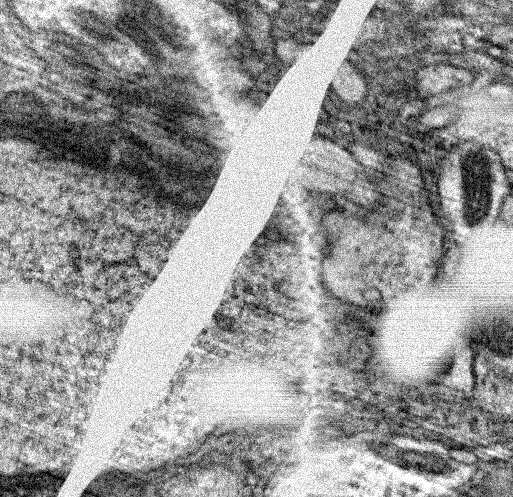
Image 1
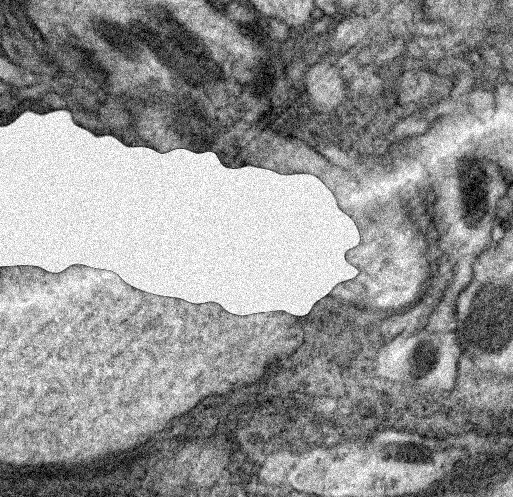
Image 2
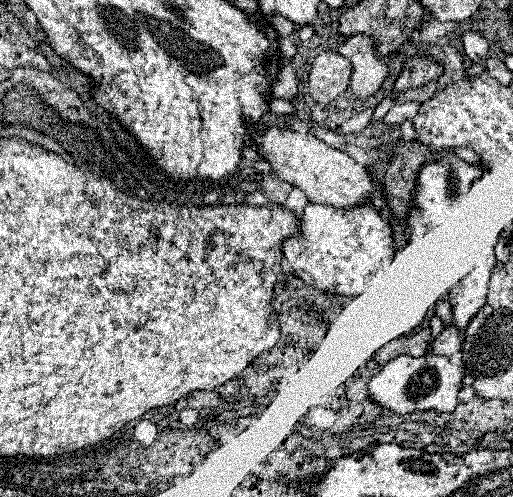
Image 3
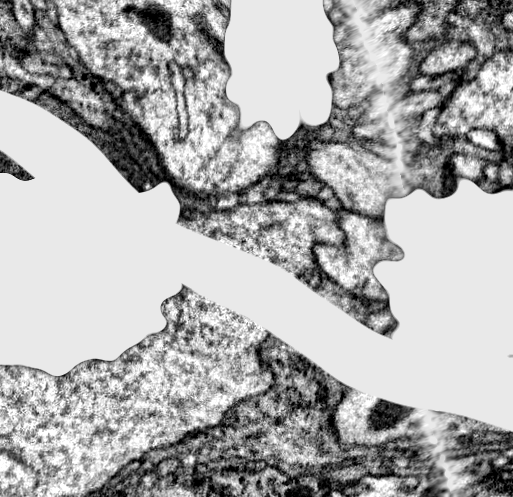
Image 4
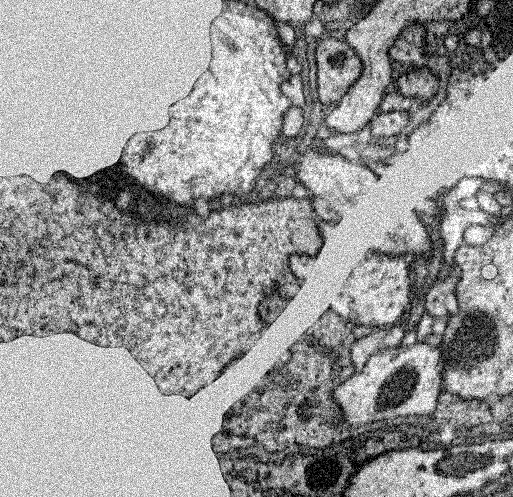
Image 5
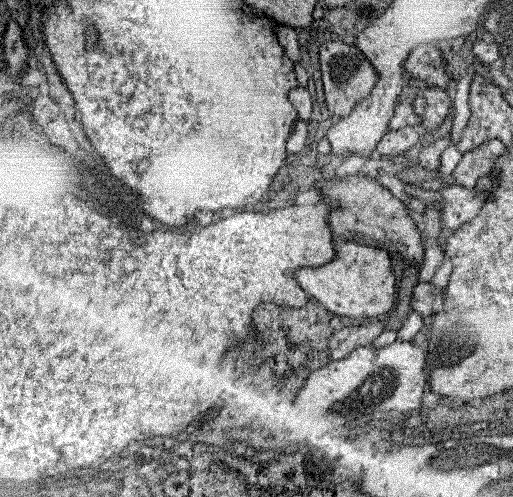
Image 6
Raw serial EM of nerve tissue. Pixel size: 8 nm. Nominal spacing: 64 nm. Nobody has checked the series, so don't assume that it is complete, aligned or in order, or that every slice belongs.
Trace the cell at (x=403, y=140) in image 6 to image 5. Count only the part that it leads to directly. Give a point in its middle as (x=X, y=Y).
(x=384, y=124)

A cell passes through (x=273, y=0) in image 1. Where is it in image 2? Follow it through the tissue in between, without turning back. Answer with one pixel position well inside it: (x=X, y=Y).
(x=277, y=31)

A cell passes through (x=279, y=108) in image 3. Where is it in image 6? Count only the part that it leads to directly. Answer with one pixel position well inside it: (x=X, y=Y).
(x=296, y=142)

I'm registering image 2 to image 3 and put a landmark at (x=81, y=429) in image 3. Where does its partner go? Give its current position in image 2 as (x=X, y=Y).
(x=102, y=440)

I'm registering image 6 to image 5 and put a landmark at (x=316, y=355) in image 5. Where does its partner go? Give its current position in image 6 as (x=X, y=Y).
(x=299, y=342)

